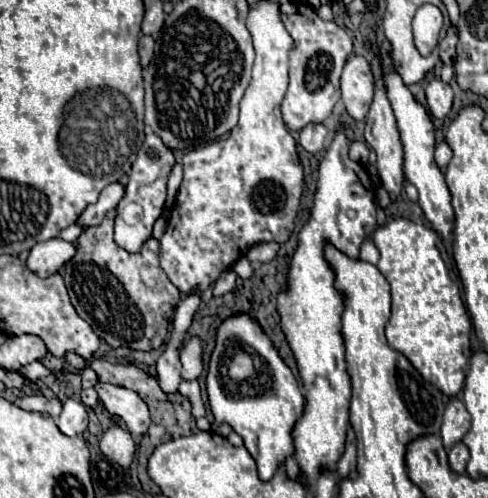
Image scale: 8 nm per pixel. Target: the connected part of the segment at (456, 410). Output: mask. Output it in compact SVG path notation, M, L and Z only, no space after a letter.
M453 399L445 409L443 425L441 425L441 437L445 449L457 445L469 429L471 429L471 417L469 411L465 409L465 403L461 399Z

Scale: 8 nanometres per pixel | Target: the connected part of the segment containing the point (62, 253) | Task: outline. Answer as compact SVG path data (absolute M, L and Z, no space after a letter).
M59 237L37 243L27 259L27 267L37 275L37 277L45 277L45 275L53 275L57 273L73 255L75 255L77 247L73 243L67 243Z

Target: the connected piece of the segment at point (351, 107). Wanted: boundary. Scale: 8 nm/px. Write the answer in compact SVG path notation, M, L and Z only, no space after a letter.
M351 55L341 75L341 97L353 119L365 119L375 93L371 65L361 55Z

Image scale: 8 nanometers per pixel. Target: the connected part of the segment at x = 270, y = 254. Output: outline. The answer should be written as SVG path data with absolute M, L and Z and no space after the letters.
M269 241L269 243L257 243L247 251L247 259L253 263L269 263L279 251L279 243Z

